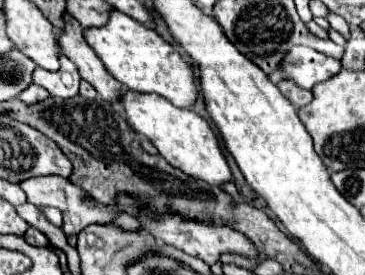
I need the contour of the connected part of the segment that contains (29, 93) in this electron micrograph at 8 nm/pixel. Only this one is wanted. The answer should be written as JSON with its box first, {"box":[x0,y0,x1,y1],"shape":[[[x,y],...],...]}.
{"box":[18,84,48,104],"shape":[[[30,84],[28,90],[24,90],[24,94],[18,96],[24,104],[32,104],[32,102],[42,102],[48,98],[48,92],[42,88],[42,86],[36,86],[36,84]]]}

